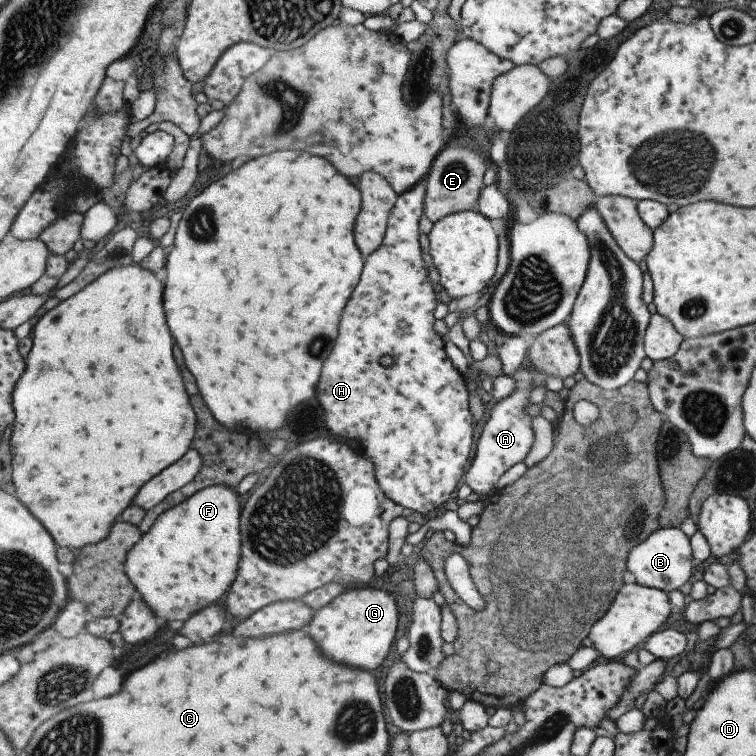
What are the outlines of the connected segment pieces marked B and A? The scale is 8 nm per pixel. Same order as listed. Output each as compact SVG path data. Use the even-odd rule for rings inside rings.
M663 527L649 538L631 549L628 557L628 570L634 575L637 583L655 587L663 592L681 588L691 576L691 548L689 538L679 527Z
M532 366L528 370L517 370L511 376L515 377L518 389L510 397L502 399L495 405L482 428L471 468L467 469L465 475L465 483L480 496L479 499L487 501L487 498L495 492L495 484L501 480L501 476L515 464L524 462L535 442L532 418L525 412L525 406L529 404L529 396L531 396L531 384L533 384L531 374L533 373L535 370Z

